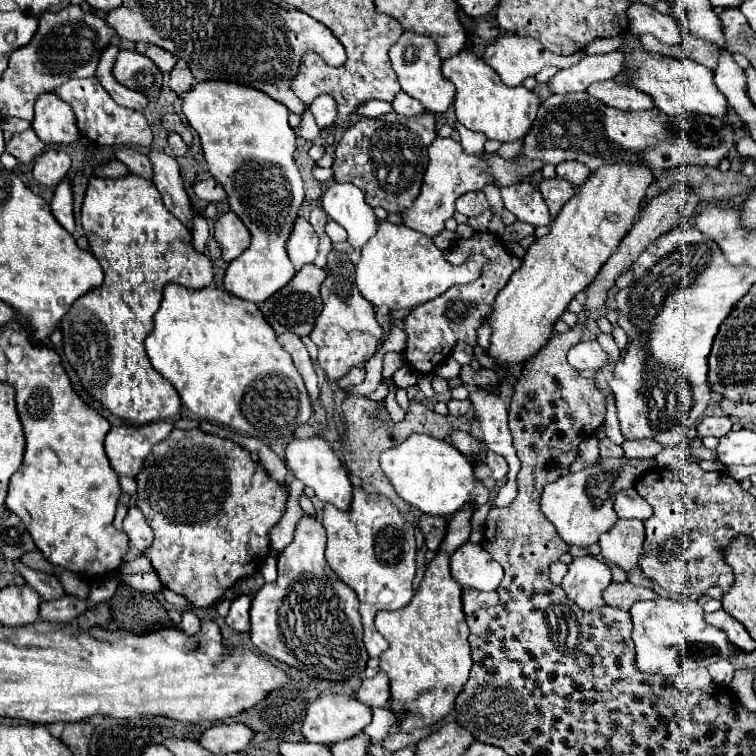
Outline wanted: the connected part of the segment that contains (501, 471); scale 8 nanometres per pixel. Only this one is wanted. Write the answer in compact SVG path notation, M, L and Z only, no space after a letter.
M487 452L487 456L485 456L485 464L491 468L495 480L499 480L499 482L505 480L505 476L507 476L507 464L505 464L505 458L497 456L495 452Z

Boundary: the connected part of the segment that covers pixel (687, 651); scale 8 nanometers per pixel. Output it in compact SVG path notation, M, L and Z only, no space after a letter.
M655 598L633 604L629 610L633 622L633 642L637 652L637 668L641 672L675 676L683 672L683 662L703 662L703 660L727 660L739 650L727 642L725 634L715 626L707 624L703 610L695 600L673 600Z

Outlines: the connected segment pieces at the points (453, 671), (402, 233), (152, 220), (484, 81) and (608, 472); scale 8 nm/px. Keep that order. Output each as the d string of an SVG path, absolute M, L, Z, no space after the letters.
M463 508L449 516L445 540L437 556L427 564L413 600L401 610L381 610L375 618L375 628L389 642L389 650L381 654L381 670L389 676L391 684L391 712L409 712L409 716L399 722L401 732L411 732L413 728L423 728L445 718L469 678L469 628L461 606L461 586L449 572L449 558L469 540L473 510L475 508Z
M385 218L385 222L379 220L375 236L369 238L369 242L361 248L361 260L357 264L357 288L375 308L417 308L447 292L455 284L469 284L471 280L479 278L485 262L485 256L471 256L465 264L453 266L445 260L443 252L429 236L423 236L407 226L391 224Z
M127 174L123 178L91 178L81 206L81 226L91 244L93 256L103 266L105 280L99 288L93 288L87 296L73 302L69 312L61 318L63 352L77 372L83 388L87 388L111 414L133 426L167 420L179 412L181 400L177 390L151 366L143 340L153 328L153 314L159 310L163 286L169 282L177 282L187 288L209 286L213 280L211 260L205 252L197 252L193 248L189 228L169 214L155 184L137 174Z
M463 50L449 60L443 62L443 74L453 80L455 84L455 114L457 120L473 130L481 132L487 136L487 140L497 140L497 142L523 142L523 138L529 134L535 114L539 110L539 98L523 88L509 88L505 86L497 72L487 66L481 58L477 58L473 52Z
M625 456L623 458L601 458L599 466L561 476L559 480L547 484L541 496L541 512L555 526L557 536L565 544L581 546L581 548L597 544L599 534L607 532L617 520L617 514L613 512L615 494L621 488L635 486L639 476L643 476L653 466L657 466L653 458L651 460L629 460Z

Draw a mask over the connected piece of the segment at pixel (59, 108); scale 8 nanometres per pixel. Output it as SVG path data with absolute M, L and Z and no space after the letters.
M43 92L35 102L33 130L45 144L71 144L77 140L79 130L75 124L73 108L53 92Z

